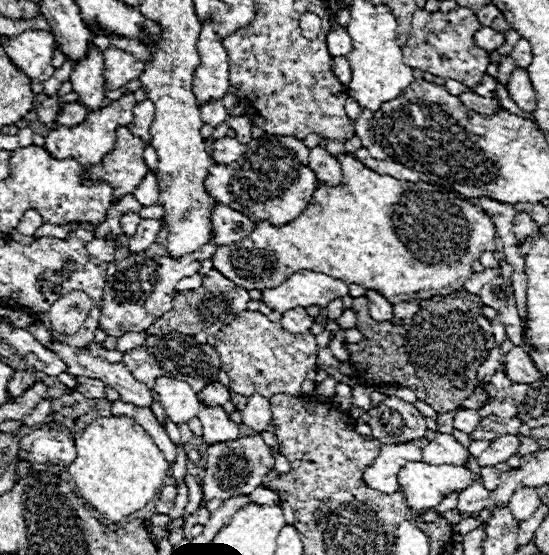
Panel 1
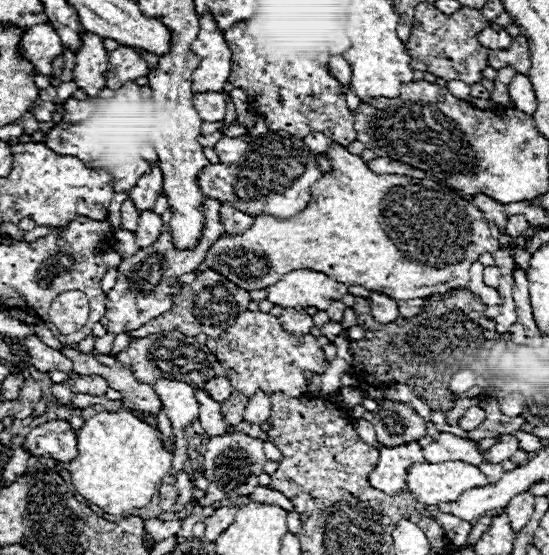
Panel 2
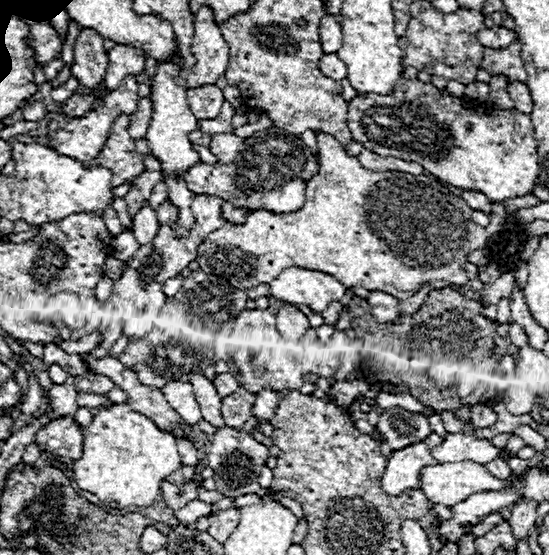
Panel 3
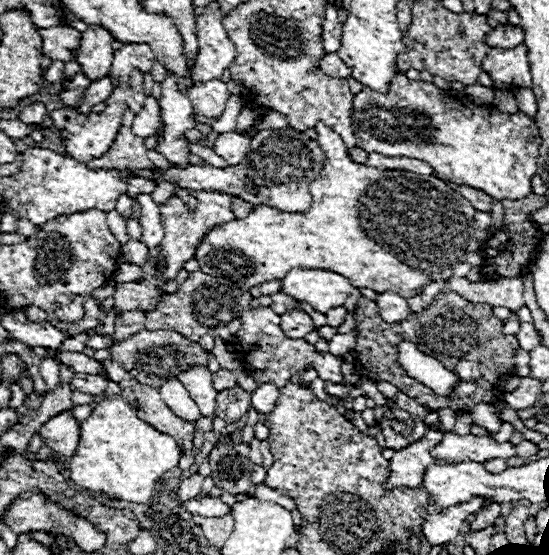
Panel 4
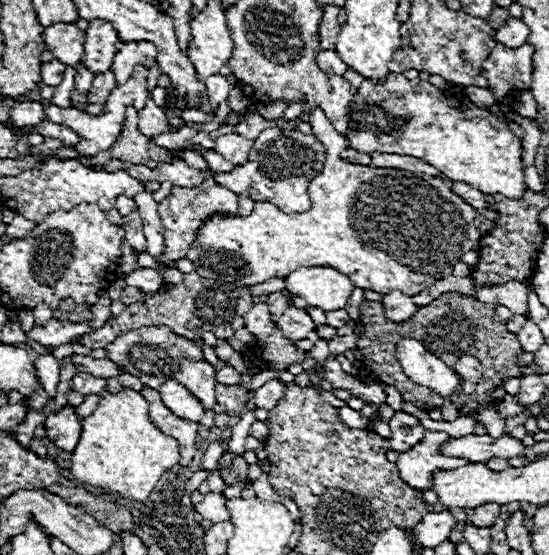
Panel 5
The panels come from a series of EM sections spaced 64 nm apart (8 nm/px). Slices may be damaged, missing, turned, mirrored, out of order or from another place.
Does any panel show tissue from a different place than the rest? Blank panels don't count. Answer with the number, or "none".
none

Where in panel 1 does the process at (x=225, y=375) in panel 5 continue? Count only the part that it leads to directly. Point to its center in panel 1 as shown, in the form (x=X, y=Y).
(x=214, y=396)

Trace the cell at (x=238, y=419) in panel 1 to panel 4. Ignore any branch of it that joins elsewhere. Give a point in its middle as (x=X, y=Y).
(x=233, y=404)

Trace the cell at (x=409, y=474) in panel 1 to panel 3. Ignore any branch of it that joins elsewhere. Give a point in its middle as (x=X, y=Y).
(x=447, y=484)

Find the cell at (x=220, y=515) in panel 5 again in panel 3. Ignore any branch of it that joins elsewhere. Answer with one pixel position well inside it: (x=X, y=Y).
(x=194, y=509)

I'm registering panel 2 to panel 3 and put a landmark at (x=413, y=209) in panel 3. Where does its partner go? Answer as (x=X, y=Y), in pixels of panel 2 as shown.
(x=417, y=210)

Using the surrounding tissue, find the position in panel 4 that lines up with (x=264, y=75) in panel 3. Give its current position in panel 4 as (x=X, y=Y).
(x=268, y=76)

